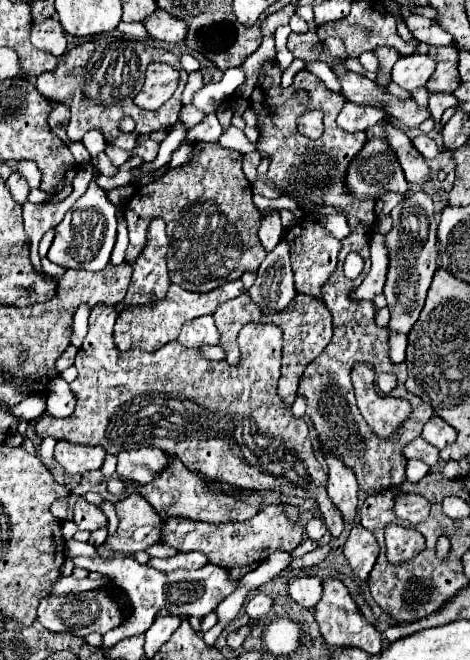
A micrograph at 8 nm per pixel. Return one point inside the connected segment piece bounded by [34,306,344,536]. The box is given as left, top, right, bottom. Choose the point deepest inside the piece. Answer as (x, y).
(205, 412)

